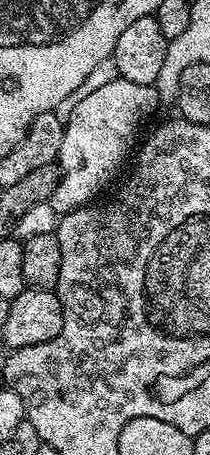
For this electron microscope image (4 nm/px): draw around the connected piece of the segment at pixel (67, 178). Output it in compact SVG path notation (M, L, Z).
M118 78L107 82L107 86L99 86L99 90L94 90L92 94L87 94L87 98L83 98L83 102L79 102L79 106L75 106L75 110L71 110L68 120L65 121L63 146L57 155L59 175L51 197L53 209L57 213L64 214L72 212L74 208L84 208L86 204L92 204L100 197L97 195L100 194L101 187L108 180L116 178L117 171L120 170L121 163L124 162L125 155L129 152L129 147L131 147L131 152L131 149L138 143L139 137L142 135L141 127L144 126L145 119L157 107L159 107L159 101L154 85L127 82Z

